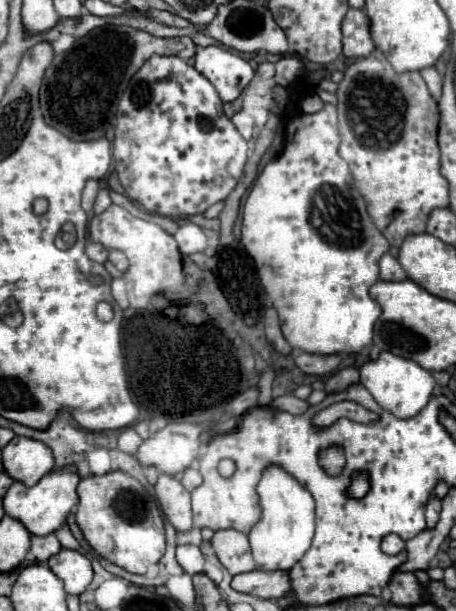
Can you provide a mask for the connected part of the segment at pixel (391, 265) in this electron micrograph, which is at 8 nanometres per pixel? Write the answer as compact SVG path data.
M386 253L380 259L380 279L382 281L404 281L406 279L406 271L390 253Z

